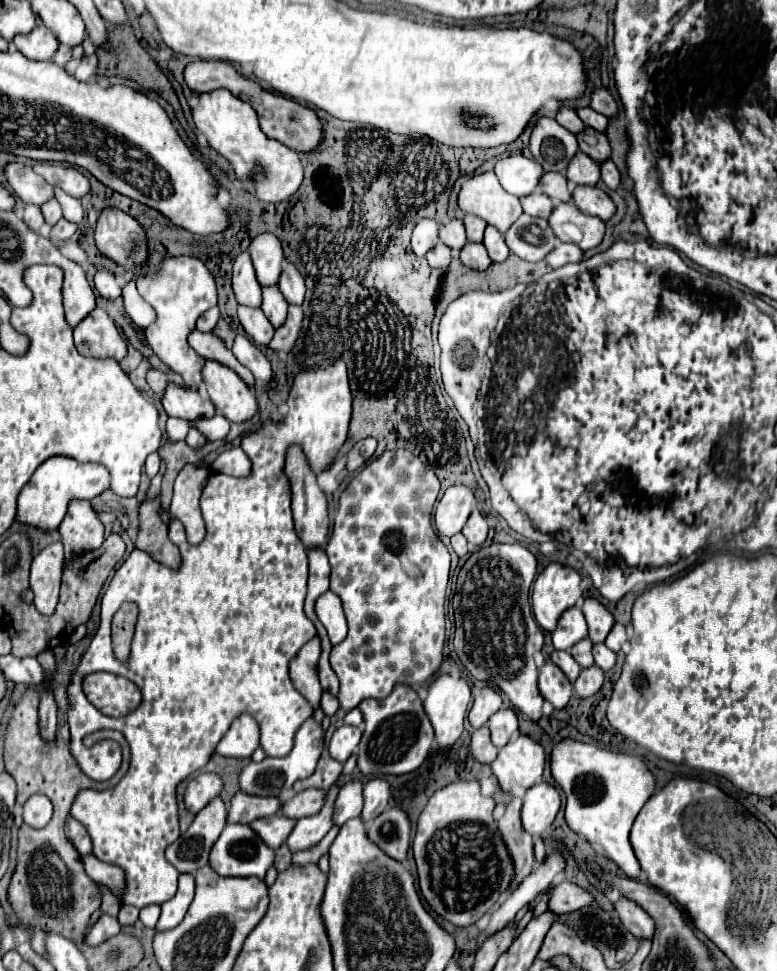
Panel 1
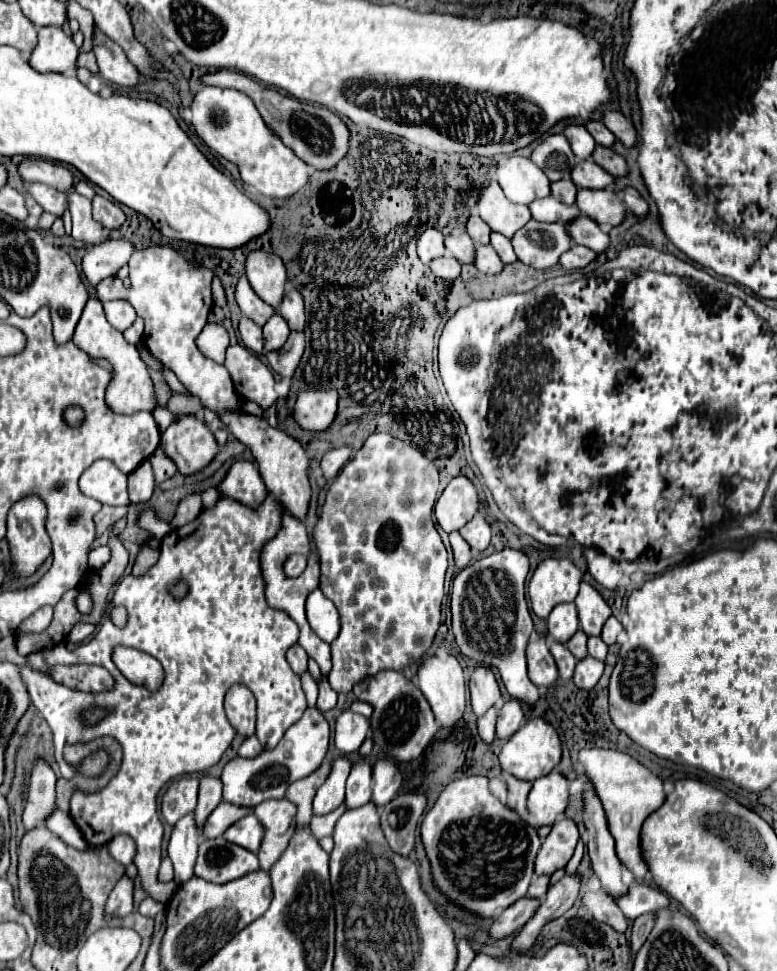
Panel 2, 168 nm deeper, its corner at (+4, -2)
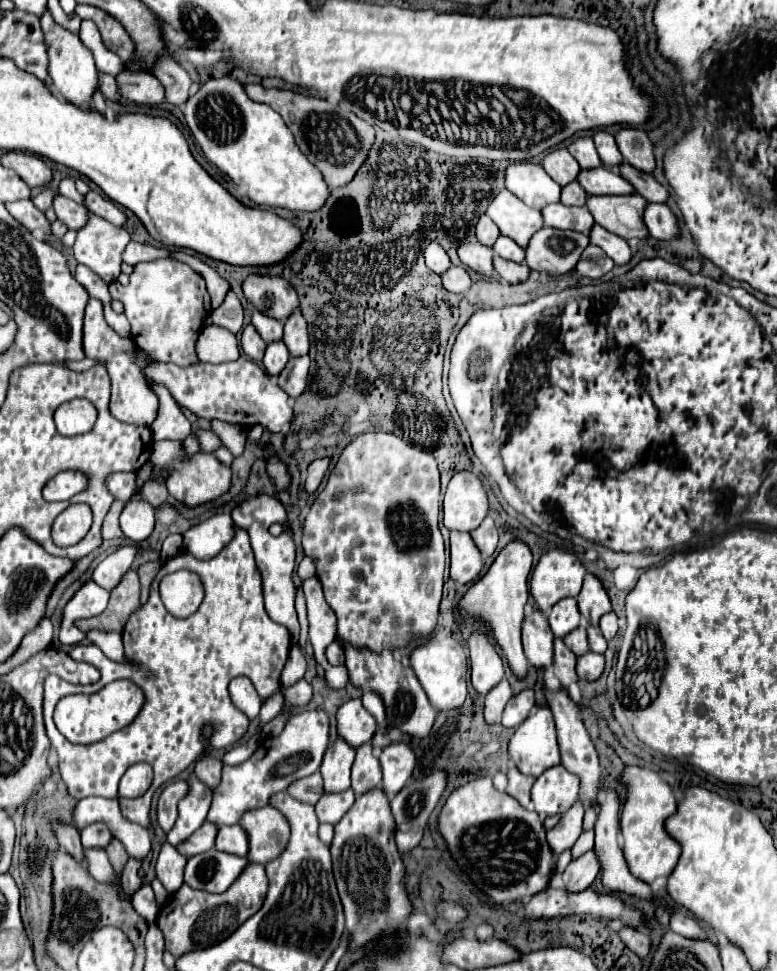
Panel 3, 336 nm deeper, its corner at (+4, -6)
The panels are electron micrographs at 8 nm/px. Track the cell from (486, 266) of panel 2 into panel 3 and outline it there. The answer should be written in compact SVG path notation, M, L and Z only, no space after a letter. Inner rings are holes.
M495 257L493 263L495 263L495 275L501 281L521 283L521 281L529 279L531 269L527 267L527 263L515 263L515 261L507 261L507 259L501 259L501 257Z

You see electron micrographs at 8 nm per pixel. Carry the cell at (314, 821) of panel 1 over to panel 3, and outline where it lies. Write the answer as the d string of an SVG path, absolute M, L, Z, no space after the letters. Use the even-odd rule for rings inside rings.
M337 737L337 741L327 747L321 763L325 791L337 793L349 789L349 773L353 759L355 759L355 749L341 737Z

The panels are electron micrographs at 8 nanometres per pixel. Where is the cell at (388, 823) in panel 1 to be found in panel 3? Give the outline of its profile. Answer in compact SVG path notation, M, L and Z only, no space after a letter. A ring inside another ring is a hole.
M439 769L423 779L409 779L407 785L403 787L403 791L399 791L399 795L395 795L395 799L391 799L391 811L393 811L395 823L397 823L395 841L397 841L397 847L401 853L407 853L415 845L419 845L423 831L425 831L425 825L427 825L431 813L435 811L445 787L447 787L447 771Z

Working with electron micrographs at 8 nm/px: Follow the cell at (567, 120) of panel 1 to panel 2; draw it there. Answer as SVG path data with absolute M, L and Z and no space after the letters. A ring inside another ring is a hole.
M567 125L563 135L567 137L573 153L579 159L589 159L591 151L595 149L595 139L589 135L589 131L583 125Z

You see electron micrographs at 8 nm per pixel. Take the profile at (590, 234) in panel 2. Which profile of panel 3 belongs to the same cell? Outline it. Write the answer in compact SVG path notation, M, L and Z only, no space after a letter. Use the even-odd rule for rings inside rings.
M593 225L593 229L591 229L591 243L599 245L617 265L625 265L633 257L633 251L631 251L629 243L625 239L621 239L619 235L609 233L601 225Z

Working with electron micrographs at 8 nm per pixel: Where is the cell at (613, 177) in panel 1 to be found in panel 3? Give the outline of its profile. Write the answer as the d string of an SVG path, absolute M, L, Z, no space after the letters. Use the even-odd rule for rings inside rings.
M649 203L645 209L645 225L649 227L651 237L661 239L661 241L671 241L681 235L677 217L671 213L671 209L667 205Z

